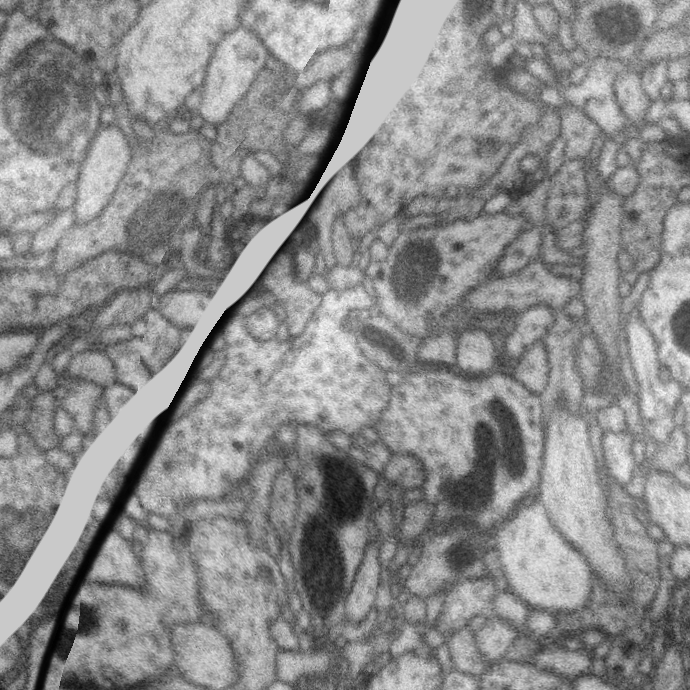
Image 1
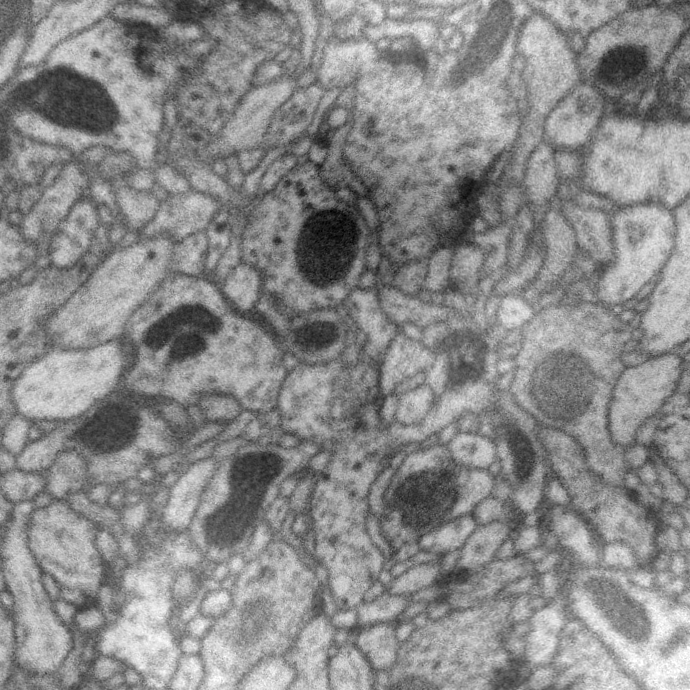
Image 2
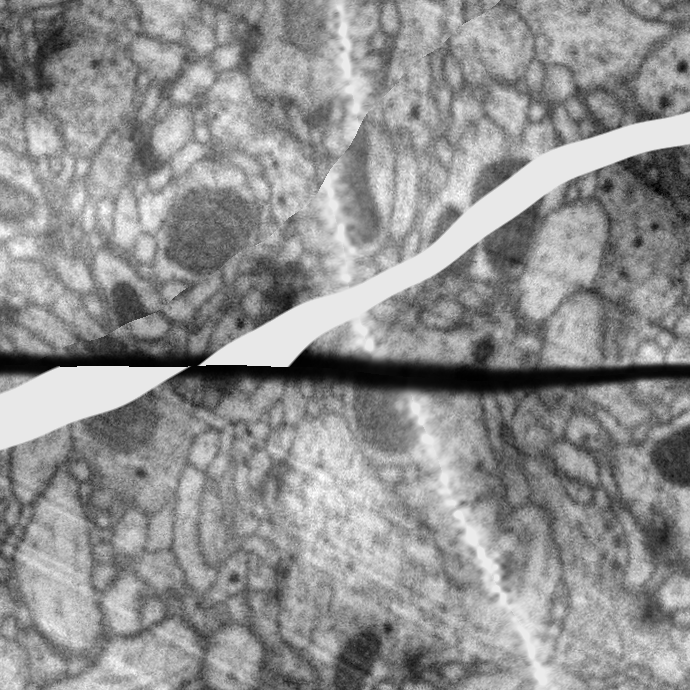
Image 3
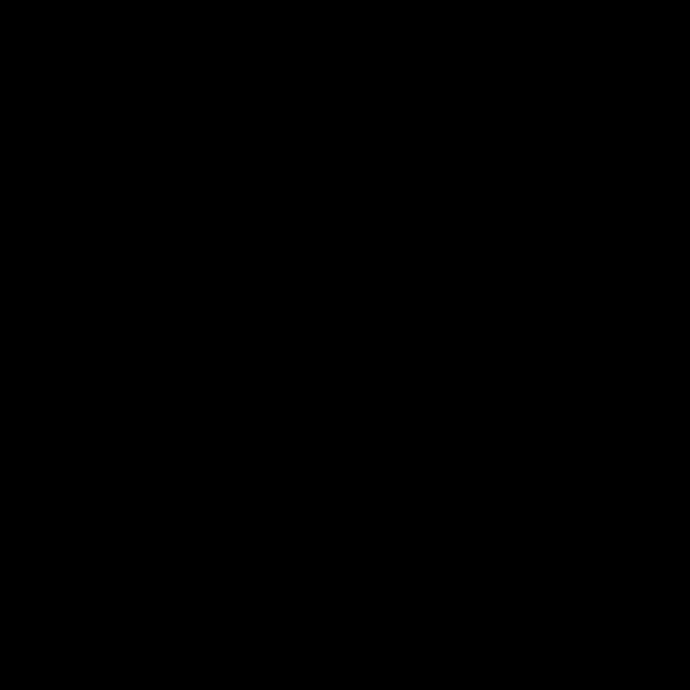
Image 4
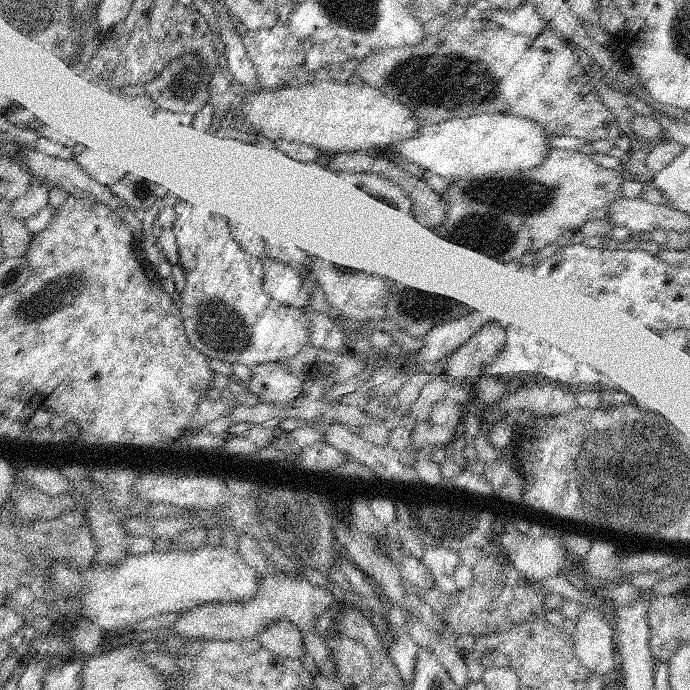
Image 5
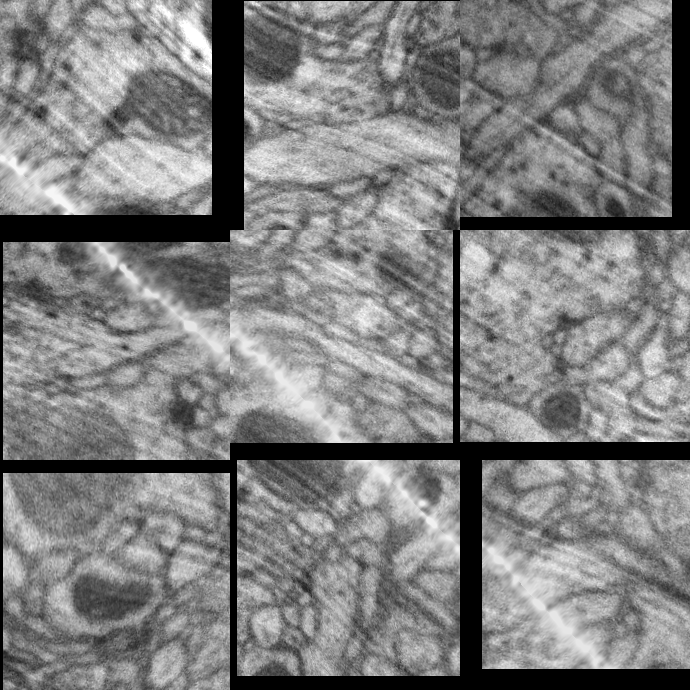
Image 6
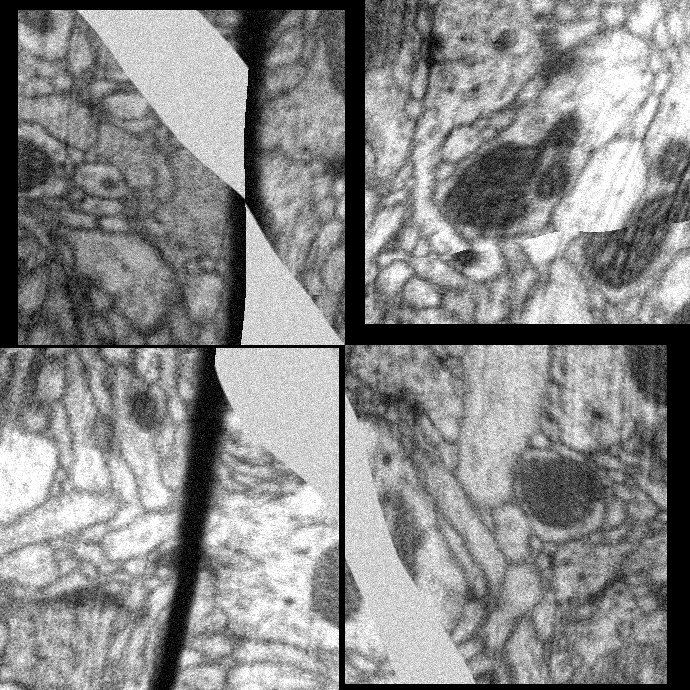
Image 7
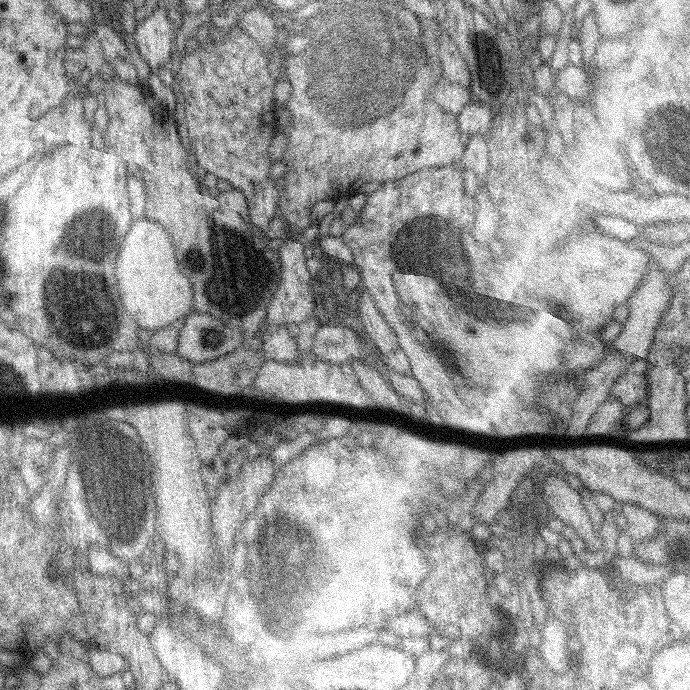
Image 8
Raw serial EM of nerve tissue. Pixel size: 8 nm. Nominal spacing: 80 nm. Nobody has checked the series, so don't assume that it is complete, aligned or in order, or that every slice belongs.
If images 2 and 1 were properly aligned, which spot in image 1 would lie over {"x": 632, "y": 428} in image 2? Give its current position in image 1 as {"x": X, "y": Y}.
{"x": 70, "y": 215}

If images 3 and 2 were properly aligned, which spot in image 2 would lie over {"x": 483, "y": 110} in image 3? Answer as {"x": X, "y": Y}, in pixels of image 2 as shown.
{"x": 85, "y": 495}

